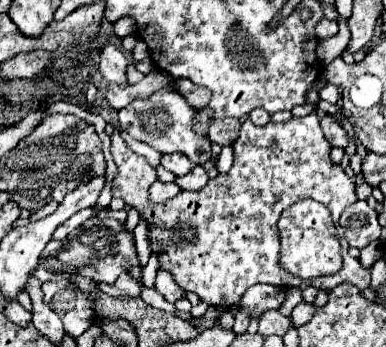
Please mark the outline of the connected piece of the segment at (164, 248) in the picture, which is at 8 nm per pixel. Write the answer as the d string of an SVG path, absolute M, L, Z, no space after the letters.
M310 112L308 116L302 116L302 118L290 118L288 122L282 122L282 124L268 122L266 126L256 126L256 124L252 124L252 120L246 120L240 128L238 140L234 142L234 152L236 152L234 164L226 174L218 174L216 178L208 180L208 184L198 192L182 190L170 202L156 204L150 200L150 192L148 192L150 184L156 178L154 168L146 162L144 156L132 152L128 148L128 144L124 142L124 138L120 136L120 132L114 130L110 152L118 166L118 174L112 182L112 194L116 198L122 198L128 206L134 206L140 214L144 214L148 218L148 222L152 226L150 228L152 252L158 252L160 268L168 270L184 292L196 292L202 298L202 302L206 302L210 306L232 308L240 302L240 296L246 292L246 288L252 284L258 284L258 282L282 286L282 280L284 280L284 288L316 286L326 292L330 292L338 284L352 284L352 286L364 290L370 286L368 268L362 268L362 264L348 254L348 242L342 236L340 236L340 244L342 244L344 264L342 264L342 270L336 274L320 276L320 278L312 278L312 280L300 280L298 276L290 274L288 270L284 270L278 264L280 262L278 260L278 254L280 254L278 220L280 220L280 214L284 212L284 208L292 206L292 202L298 202L300 198L314 198L314 200L322 202L332 212L338 234L342 234L340 226L338 226L338 218L350 204L356 202L356 182L354 182L354 178L348 178L342 168L338 168L330 162L331 148L332 146L325 139L322 128L320 128L320 119L316 112Z

